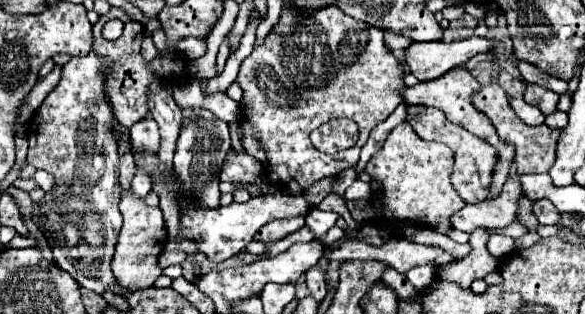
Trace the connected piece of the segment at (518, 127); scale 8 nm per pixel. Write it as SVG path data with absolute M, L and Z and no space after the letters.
M500 85L482 87L482 91L474 95L474 105L476 105L476 109L484 111L484 113L490 117L490 121L494 123L498 135L500 135L504 141L516 145L518 177L524 175L524 173L548 173L554 164L554 145L556 145L558 133L560 133L558 129L550 129L550 127L546 127L546 125L528 127L528 125L514 113L514 109L512 109L510 103L508 103L508 95L502 91Z

